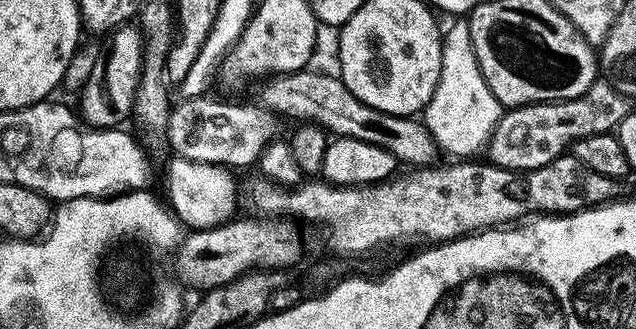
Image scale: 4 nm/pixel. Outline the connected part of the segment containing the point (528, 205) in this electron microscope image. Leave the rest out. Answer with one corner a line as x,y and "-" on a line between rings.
564,155
545,163
536,169
506,169
479,159
455,159
452,165
436,163
422,167
411,167
398,175
374,185
333,185
322,179
304,180
290,187
279,185
262,175
247,189
247,197
256,214
267,219
298,219
300,222
312,221
320,225
327,236
327,245
335,253
367,253
378,245
387,245
401,237
435,237
436,242
454,241
468,233
475,233
492,227
503,227
518,222
528,215
540,213
576,213
589,209
592,205
606,205
620,196
620,182
614,177
597,175
593,167
585,167
581,159

